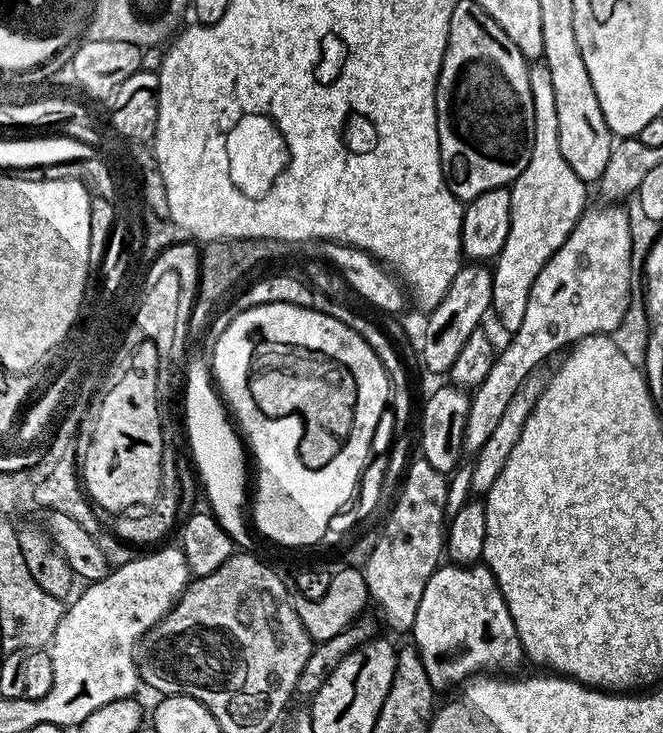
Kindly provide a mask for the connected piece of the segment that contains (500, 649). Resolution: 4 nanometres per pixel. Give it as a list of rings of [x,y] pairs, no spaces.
[[[441,563],[436,573],[424,583],[424,589],[415,601],[415,608],[411,643],[422,658],[422,666],[426,666],[426,678],[430,678],[433,689],[455,689],[477,674],[508,674],[511,668],[525,663],[526,653],[518,638],[514,618],[510,618],[506,598],[502,598],[502,590],[498,590],[498,582],[487,564]]]

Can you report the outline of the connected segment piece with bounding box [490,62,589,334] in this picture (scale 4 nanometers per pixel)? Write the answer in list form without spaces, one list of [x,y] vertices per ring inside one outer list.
[[[536,62],[529,67],[530,94],[534,98],[534,142],[530,150],[530,162],[526,162],[526,170],[518,174],[518,178],[510,185],[512,201],[510,202],[510,234],[506,234],[506,246],[502,246],[499,256],[492,268],[492,307],[491,315],[505,328],[508,334],[513,334],[526,315],[526,302],[530,298],[530,286],[534,286],[534,278],[546,266],[546,262],[566,242],[570,230],[578,222],[578,218],[586,211],[589,203],[585,181],[570,170],[566,158],[562,158],[562,146],[558,146],[558,106],[554,106],[554,82],[550,79],[550,70],[543,62]]]

